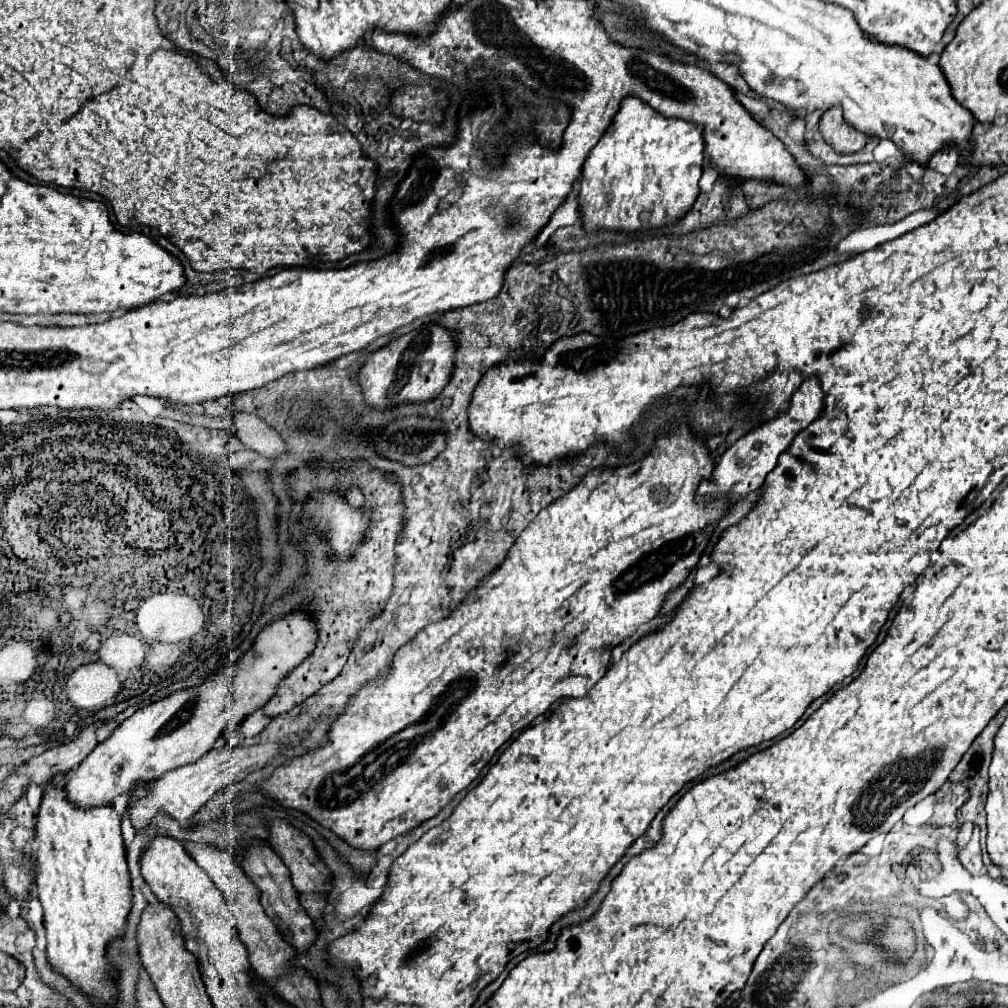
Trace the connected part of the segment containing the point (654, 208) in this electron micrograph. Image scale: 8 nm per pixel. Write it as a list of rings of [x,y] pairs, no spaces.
[[[626,97],[620,105],[618,115],[614,117],[608,131],[602,135],[598,145],[590,151],[584,171],[582,185],[578,193],[580,219],[586,235],[598,231],[638,231],[638,227],[668,227],[678,223],[680,217],[692,209],[700,189],[698,181],[704,167],[704,141],[702,127],[682,121],[682,119],[664,119],[650,105],[638,97]]]

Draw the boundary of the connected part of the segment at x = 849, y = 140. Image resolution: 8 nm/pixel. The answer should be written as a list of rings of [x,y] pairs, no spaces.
[[[832,107],[828,109],[822,119],[820,119],[820,133],[824,137],[824,141],[838,153],[838,155],[852,155],[856,151],[860,151],[868,137],[864,137],[864,133],[856,133],[856,129],[852,129],[840,113],[840,107]]]

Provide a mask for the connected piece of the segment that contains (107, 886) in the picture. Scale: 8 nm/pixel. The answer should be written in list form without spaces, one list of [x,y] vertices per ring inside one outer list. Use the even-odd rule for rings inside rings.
[[[52,779],[44,785],[44,795],[36,813],[36,837],[38,837],[38,897],[44,907],[44,925],[48,939],[48,959],[52,967],[72,979],[80,989],[98,997],[100,1003],[112,1003],[116,995],[116,983],[110,979],[110,965],[106,961],[106,945],[110,939],[120,937],[124,931],[126,915],[130,911],[130,875],[126,865],[124,839],[120,829],[120,815],[114,805],[102,807],[78,807],[68,799],[66,787],[56,785]]]

